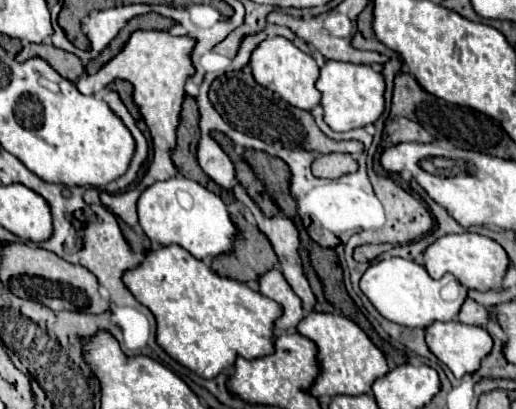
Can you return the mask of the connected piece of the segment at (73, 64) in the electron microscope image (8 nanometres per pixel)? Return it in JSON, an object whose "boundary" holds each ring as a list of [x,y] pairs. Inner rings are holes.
{"boundary":[[[25,44],[25,48],[17,54],[17,62],[25,62],[29,58],[43,58],[53,70],[57,70],[63,78],[71,80],[71,82],[77,82],[81,74],[85,74],[85,66],[83,62],[75,56],[75,54],[69,54],[69,52],[63,52],[55,46],[35,46],[35,44]]]}

